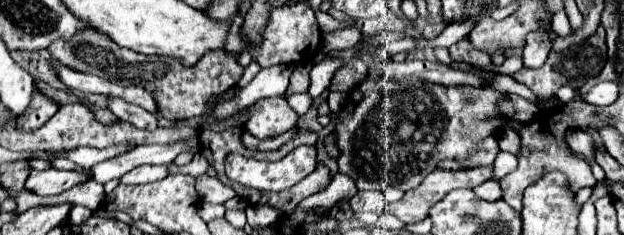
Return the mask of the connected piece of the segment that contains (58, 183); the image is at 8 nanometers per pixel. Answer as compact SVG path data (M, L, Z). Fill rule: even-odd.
M32 169L30 177L26 181L26 189L32 193L40 193L40 195L60 195L72 187L76 187L78 183L84 183L92 177L92 169L84 169L84 173L80 171L60 171L60 169L46 169L46 171L38 171Z

